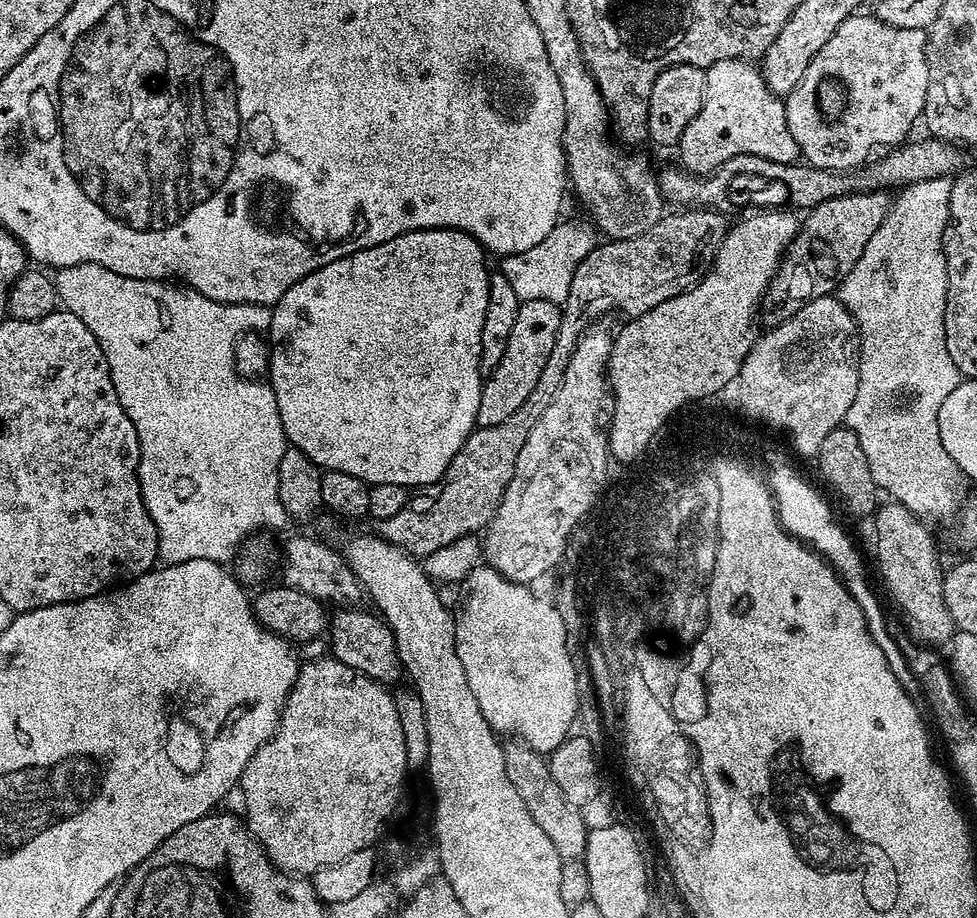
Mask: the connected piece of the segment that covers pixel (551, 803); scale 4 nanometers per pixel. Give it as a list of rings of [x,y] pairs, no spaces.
[[[512,740],[504,747],[506,758],[506,774],[522,800],[526,802],[527,810],[534,822],[538,823],[553,843],[561,859],[579,859],[583,857],[588,828],[584,826],[577,809],[569,806],[563,794],[557,789],[553,776],[549,772],[547,759],[534,751],[527,744]]]

